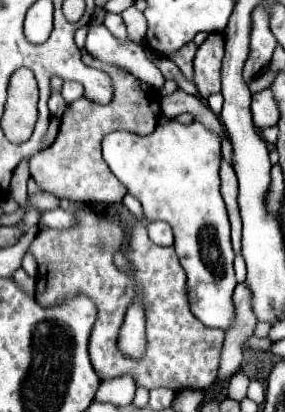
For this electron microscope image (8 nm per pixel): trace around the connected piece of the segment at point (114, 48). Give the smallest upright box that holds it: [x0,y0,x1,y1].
[86,26,162,88]

